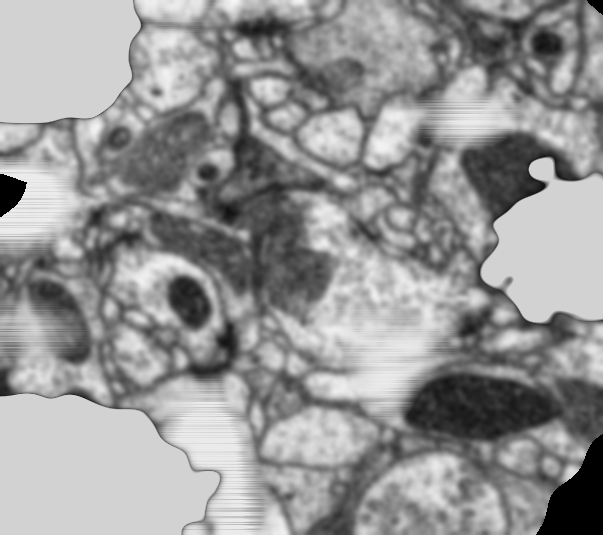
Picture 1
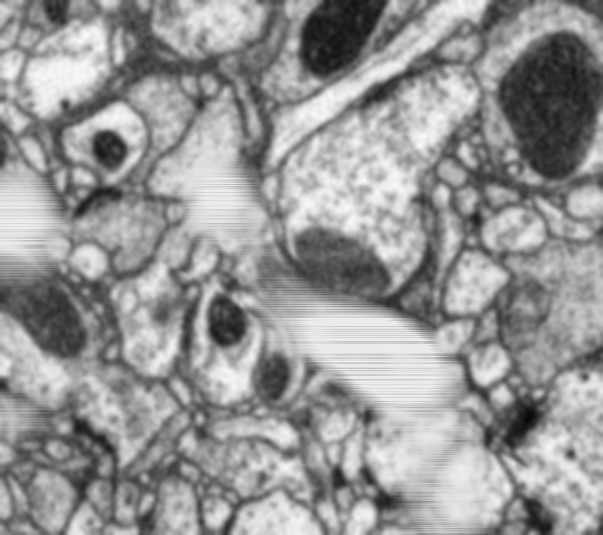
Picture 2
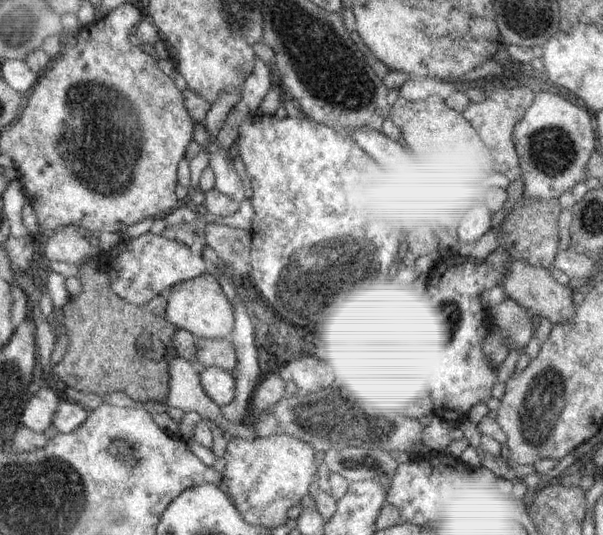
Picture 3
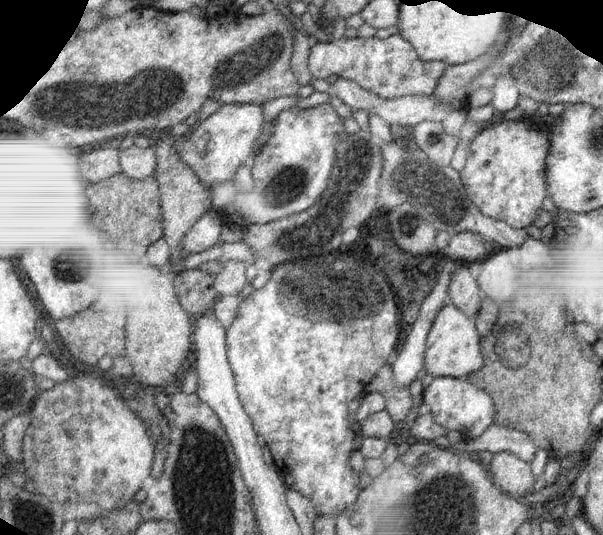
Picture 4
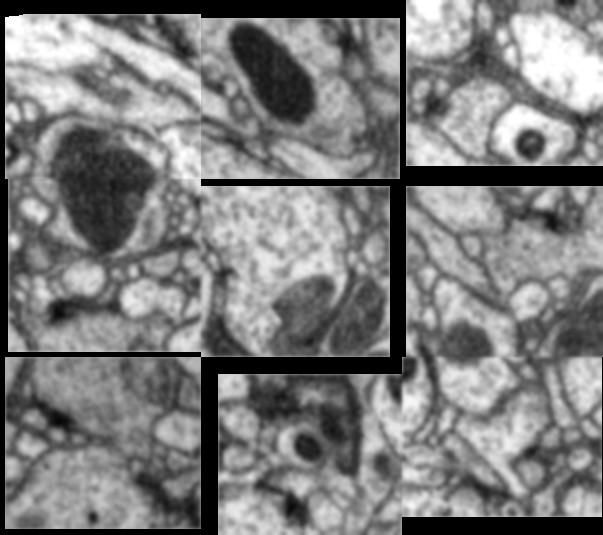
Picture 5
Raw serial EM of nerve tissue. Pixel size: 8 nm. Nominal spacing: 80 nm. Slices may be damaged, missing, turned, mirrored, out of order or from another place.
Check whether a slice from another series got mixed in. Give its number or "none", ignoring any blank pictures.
none

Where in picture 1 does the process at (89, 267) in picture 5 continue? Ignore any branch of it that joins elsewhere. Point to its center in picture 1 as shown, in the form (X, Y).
(468, 86)

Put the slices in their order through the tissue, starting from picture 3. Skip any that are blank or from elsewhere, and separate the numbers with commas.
3, 1, 4, 2, 5

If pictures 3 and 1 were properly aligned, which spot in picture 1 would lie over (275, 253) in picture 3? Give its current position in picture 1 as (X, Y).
(322, 229)

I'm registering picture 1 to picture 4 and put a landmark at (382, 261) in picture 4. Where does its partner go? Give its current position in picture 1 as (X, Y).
(241, 195)

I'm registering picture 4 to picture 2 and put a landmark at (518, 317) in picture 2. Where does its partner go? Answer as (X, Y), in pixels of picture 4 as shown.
(508, 335)

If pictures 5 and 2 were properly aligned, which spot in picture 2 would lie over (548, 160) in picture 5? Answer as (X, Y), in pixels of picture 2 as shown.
(92, 159)

